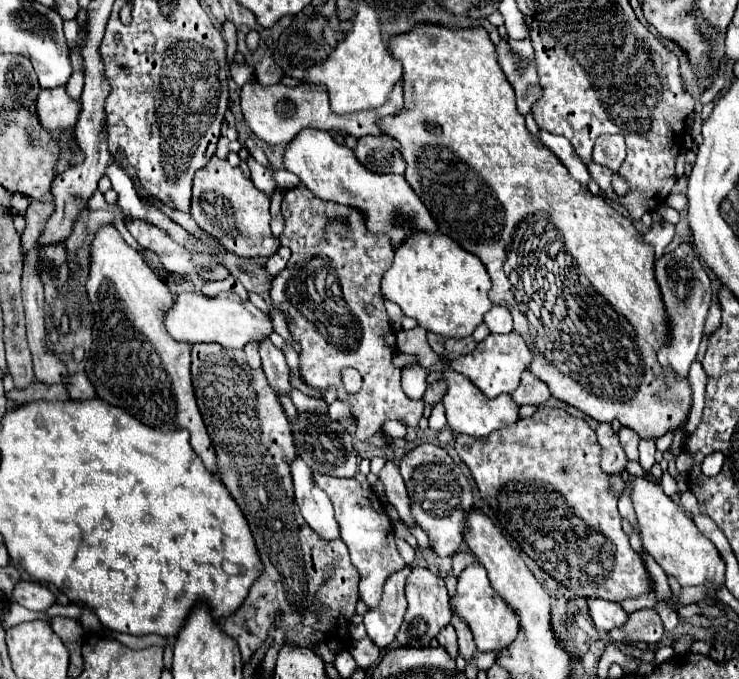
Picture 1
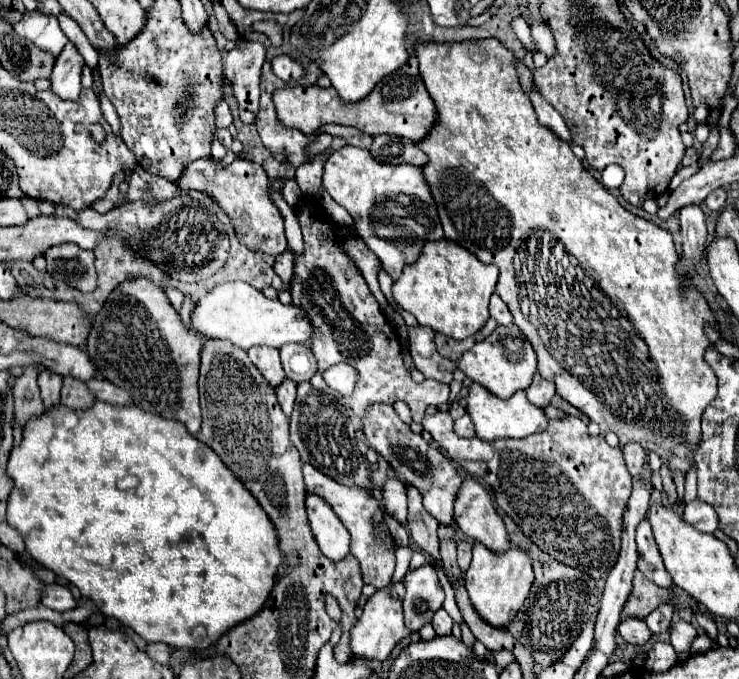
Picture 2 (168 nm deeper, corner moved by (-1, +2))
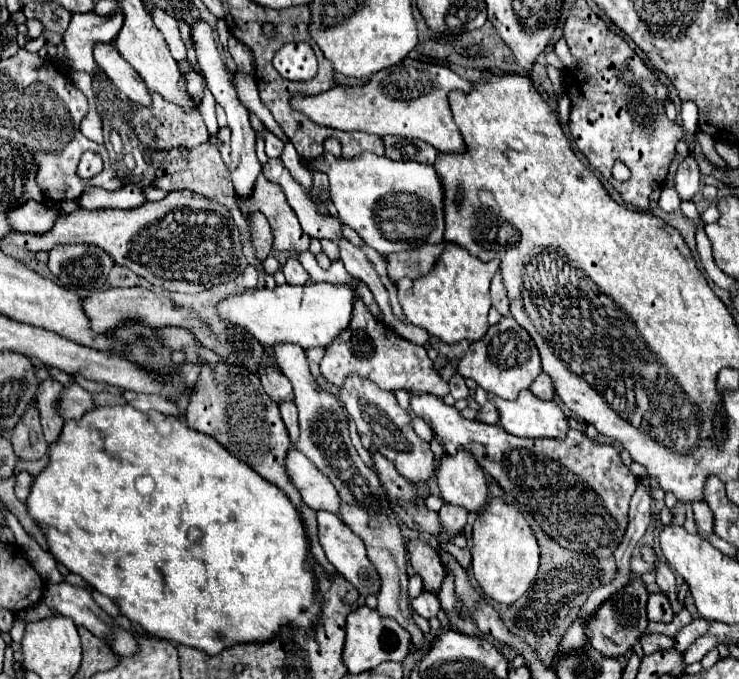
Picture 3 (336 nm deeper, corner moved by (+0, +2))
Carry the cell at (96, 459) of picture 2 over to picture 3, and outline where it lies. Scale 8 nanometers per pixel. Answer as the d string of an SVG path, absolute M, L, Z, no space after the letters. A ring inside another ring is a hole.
M131 405L115 407L95 407L87 411L81 419L65 421L59 441L49 445L49 463L33 479L31 493L25 501L29 515L41 527L49 553L55 561L63 563L69 573L81 575L91 587L107 595L131 623L139 623L151 637L165 639L177 645L187 645L215 655L235 643L267 641L279 633L287 623L293 623L303 629L311 629L319 619L319 597L315 595L313 571L307 563L307 539L299 513L293 509L291 501L275 487L263 481L255 471L251 471L243 461L227 453L213 437L193 431L179 417L163 413L143 413Z

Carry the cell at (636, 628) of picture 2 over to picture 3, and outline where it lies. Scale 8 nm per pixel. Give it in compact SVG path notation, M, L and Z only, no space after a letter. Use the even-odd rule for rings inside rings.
M647 633L647 635L643 635L643 639L639 639L639 643L641 643L643 653L649 655L649 653L655 653L661 649L671 649L673 639L667 635L659 635L659 633Z

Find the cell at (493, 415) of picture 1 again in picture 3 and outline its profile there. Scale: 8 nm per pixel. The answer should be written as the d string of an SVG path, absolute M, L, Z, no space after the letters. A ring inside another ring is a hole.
M531 391L519 393L517 399L507 401L487 393L487 399L499 413L499 427L517 437L553 437L563 439L569 431L567 419L555 401L537 399Z

